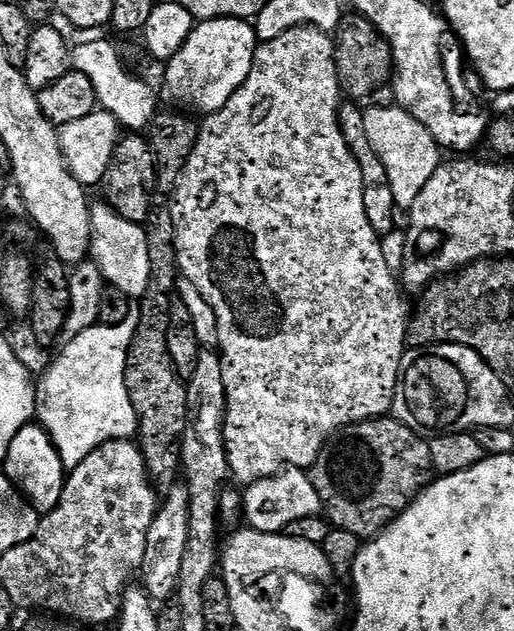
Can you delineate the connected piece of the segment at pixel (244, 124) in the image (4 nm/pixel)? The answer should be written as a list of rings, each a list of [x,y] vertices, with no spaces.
[[[306,25],[293,31],[285,31],[285,35],[277,35],[277,39],[272,41],[262,42],[253,59],[252,70],[240,89],[220,110],[210,114],[206,118],[207,122],[199,125],[199,137],[182,162],[183,170],[180,171],[179,182],[175,185],[175,198],[169,202],[175,228],[175,260],[178,272],[187,277],[189,283],[197,287],[197,291],[201,291],[205,303],[213,307],[213,315],[217,315],[217,349],[223,359],[223,378],[227,392],[223,438],[231,468],[230,476],[234,480],[236,477],[243,481],[244,486],[266,477],[274,477],[288,467],[310,470],[319,452],[327,445],[327,440],[338,429],[355,425],[358,421],[386,417],[395,404],[399,368],[408,348],[409,309],[403,306],[404,294],[396,274],[385,263],[380,234],[369,227],[369,218],[365,216],[361,167],[349,151],[345,135],[339,126],[340,104],[341,90],[332,34]]]

